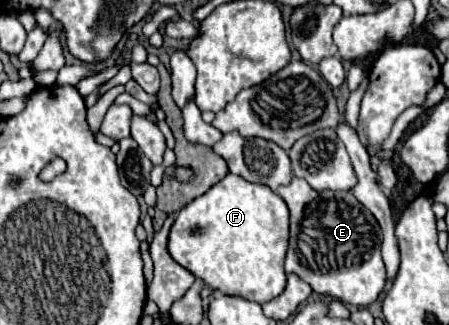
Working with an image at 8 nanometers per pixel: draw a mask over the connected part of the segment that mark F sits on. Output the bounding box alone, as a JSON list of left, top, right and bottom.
[168,173,288,303]

